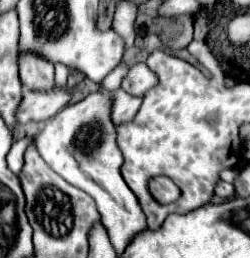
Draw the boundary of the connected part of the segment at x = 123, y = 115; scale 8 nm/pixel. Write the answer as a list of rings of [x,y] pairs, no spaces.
[[[117,88],[117,90],[109,92],[109,94],[113,98],[113,102],[111,102],[111,118],[113,120],[127,122],[137,114],[137,110],[141,106],[141,98],[125,94],[121,88]]]

